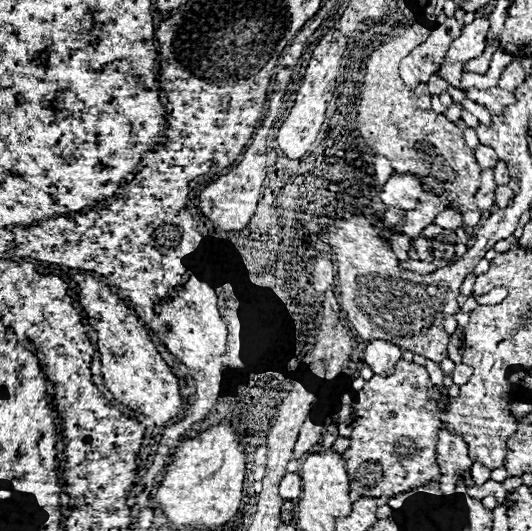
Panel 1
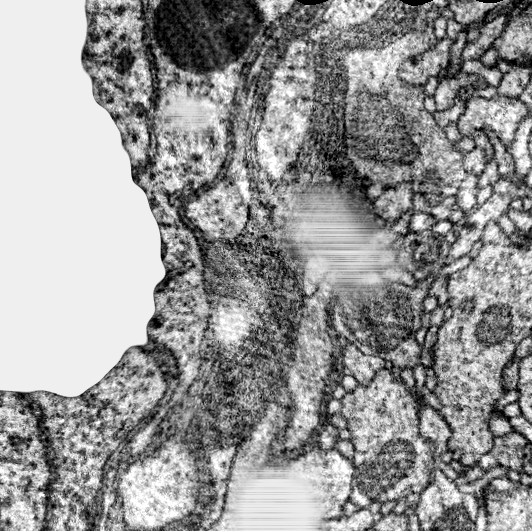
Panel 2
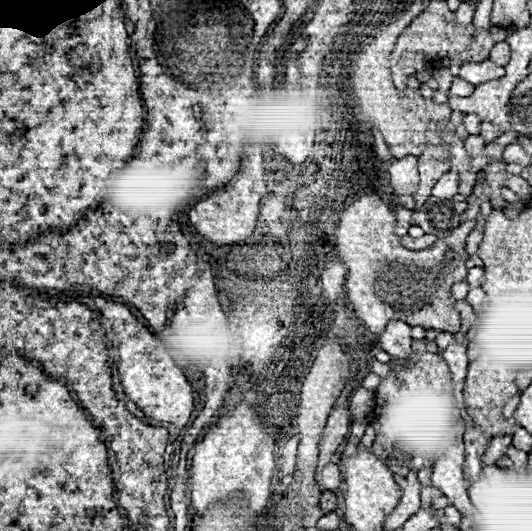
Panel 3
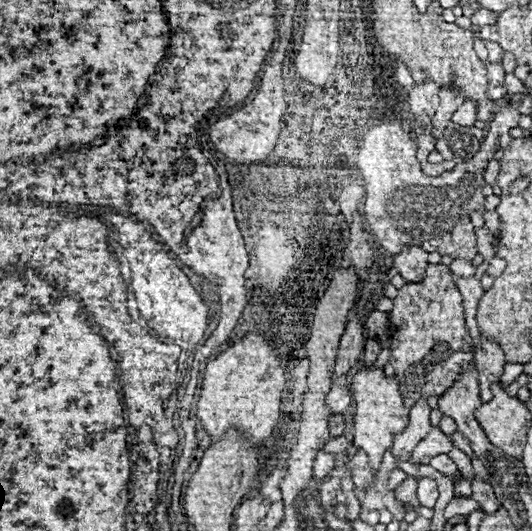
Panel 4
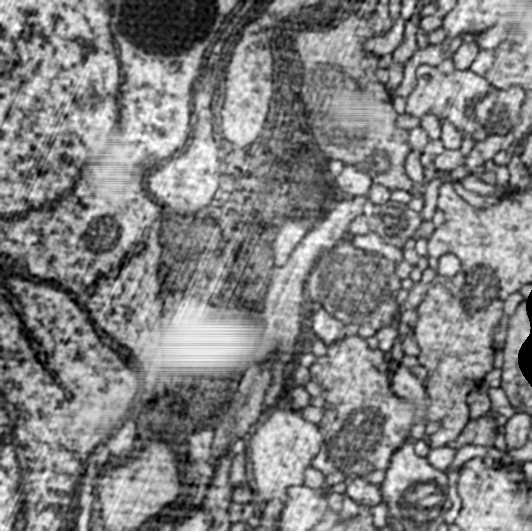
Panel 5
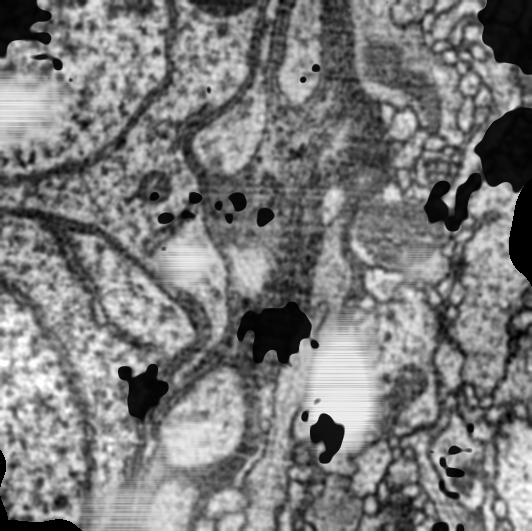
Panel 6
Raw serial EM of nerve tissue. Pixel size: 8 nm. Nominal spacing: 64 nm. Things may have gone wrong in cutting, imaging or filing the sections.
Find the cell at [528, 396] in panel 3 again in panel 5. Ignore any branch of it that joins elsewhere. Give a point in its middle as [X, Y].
[482, 432]

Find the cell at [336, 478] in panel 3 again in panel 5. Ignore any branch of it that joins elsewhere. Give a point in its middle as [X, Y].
[239, 474]

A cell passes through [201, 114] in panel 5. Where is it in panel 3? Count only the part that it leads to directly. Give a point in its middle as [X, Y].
[227, 220]

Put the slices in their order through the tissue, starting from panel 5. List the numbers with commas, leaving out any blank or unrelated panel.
5, 2, 6, 1, 4, 3

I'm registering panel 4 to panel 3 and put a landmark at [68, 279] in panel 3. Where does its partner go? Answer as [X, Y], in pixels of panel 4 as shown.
[85, 194]

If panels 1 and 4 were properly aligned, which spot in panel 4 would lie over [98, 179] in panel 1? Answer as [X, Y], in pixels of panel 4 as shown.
[117, 107]

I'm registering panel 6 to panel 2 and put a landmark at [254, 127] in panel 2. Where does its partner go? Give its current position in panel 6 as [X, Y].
[272, 57]

